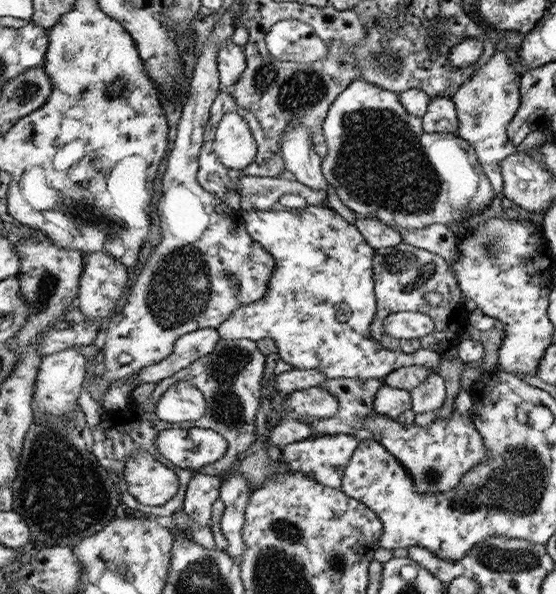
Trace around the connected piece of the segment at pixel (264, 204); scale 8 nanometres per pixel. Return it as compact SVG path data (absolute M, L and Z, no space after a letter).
M245 176L238 179L240 186L241 210L269 210L277 207L277 202L284 194L304 195L309 205L328 204L327 193L312 189L297 181L282 177Z

